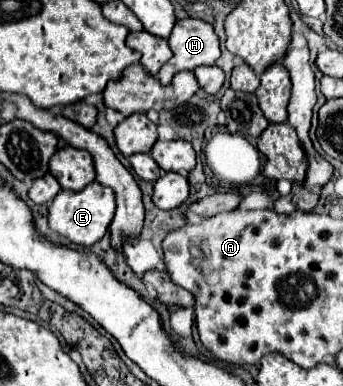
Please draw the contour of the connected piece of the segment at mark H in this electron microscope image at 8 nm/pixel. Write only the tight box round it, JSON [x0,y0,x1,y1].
[157,20,221,86]

